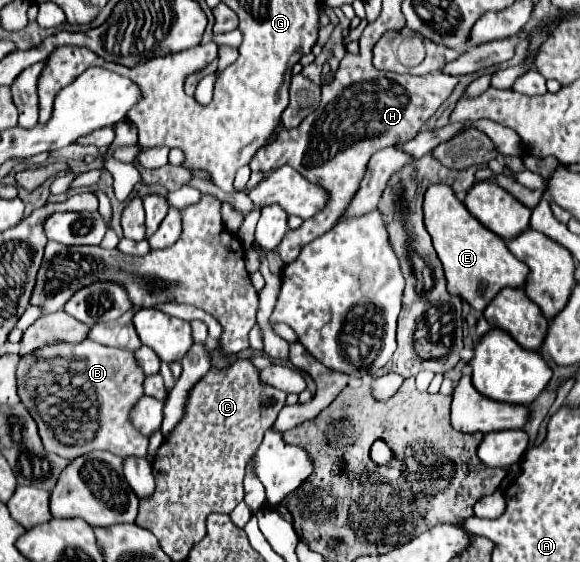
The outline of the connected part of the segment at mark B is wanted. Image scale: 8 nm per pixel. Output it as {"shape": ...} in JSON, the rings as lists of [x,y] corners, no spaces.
{"shape":[[[54,341],[38,347],[18,361],[18,395],[38,423],[44,447],[66,459],[92,451],[110,451],[118,457],[148,453],[148,437],[128,421],[130,407],[142,397],[144,373],[126,349],[94,341]]]}

